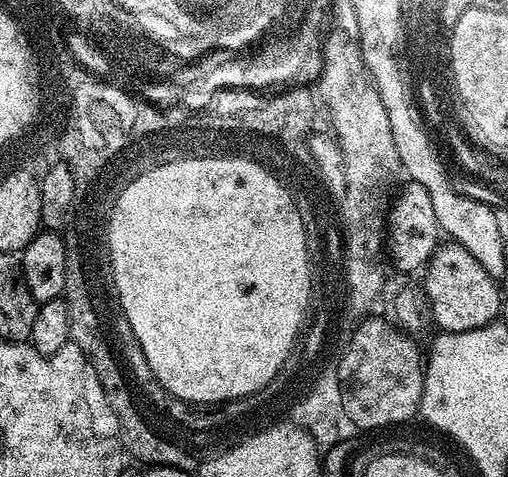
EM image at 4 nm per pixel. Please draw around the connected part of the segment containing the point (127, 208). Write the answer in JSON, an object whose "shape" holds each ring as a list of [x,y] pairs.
{"shape":[[[189,156],[177,158],[176,166],[169,165],[153,171],[153,174],[141,178],[140,182],[133,183],[124,198],[117,198],[113,210],[108,214],[108,236],[113,279],[122,312],[134,329],[135,339],[142,345],[151,372],[164,390],[174,399],[185,403],[213,404],[216,398],[233,397],[254,390],[256,385],[268,381],[292,342],[308,289],[301,224],[297,214],[294,214],[293,206],[290,206],[289,198],[273,182],[272,177],[248,162],[193,160]]]}

